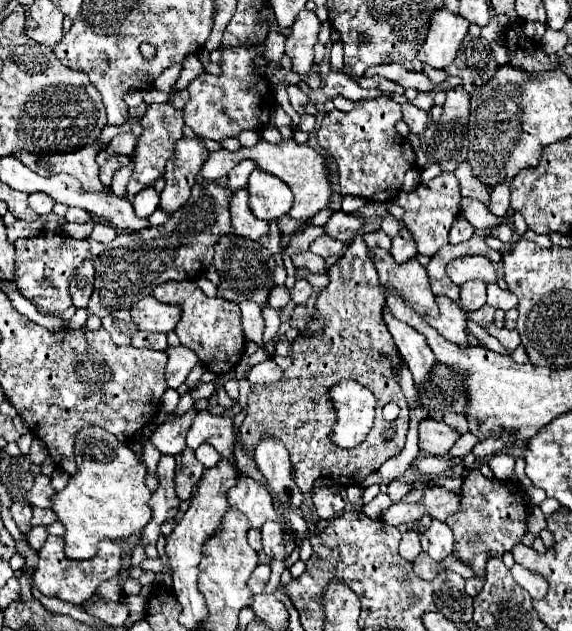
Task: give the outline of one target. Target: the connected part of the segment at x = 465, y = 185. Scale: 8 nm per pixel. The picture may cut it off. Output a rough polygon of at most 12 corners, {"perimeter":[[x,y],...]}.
{"perimeter":[[468,161],[454,171],[464,197],[490,203],[490,191],[474,179]]}

